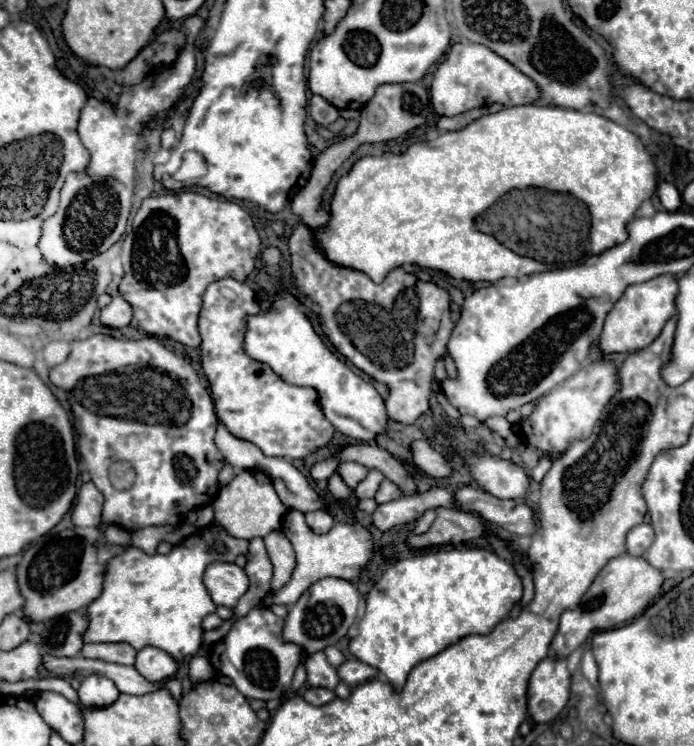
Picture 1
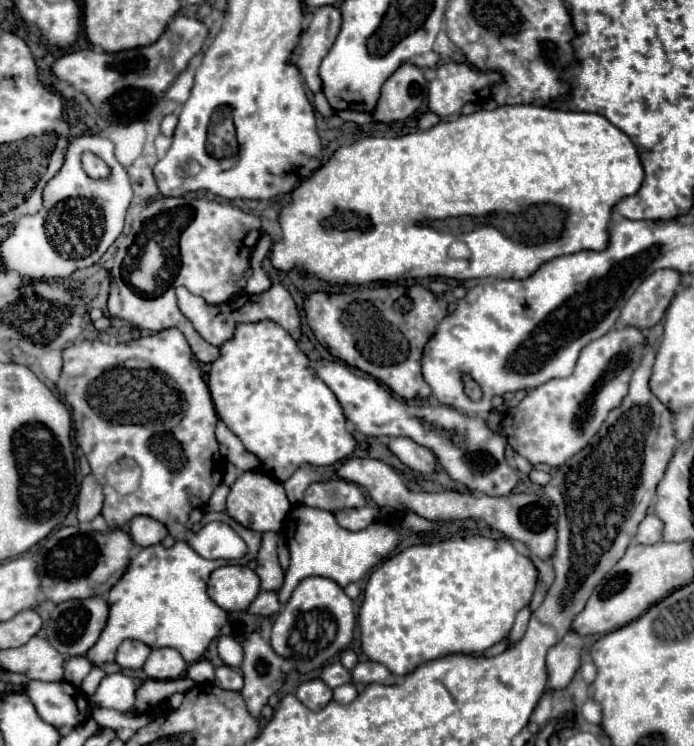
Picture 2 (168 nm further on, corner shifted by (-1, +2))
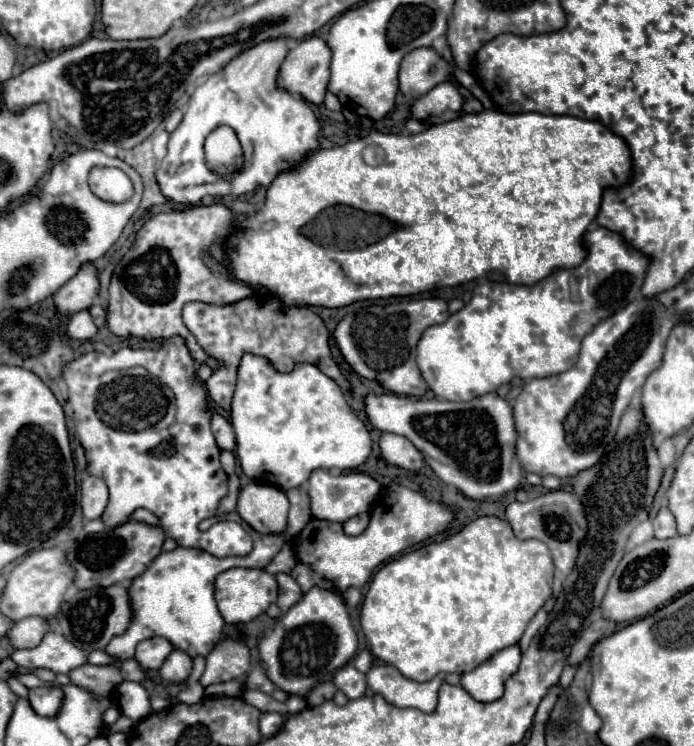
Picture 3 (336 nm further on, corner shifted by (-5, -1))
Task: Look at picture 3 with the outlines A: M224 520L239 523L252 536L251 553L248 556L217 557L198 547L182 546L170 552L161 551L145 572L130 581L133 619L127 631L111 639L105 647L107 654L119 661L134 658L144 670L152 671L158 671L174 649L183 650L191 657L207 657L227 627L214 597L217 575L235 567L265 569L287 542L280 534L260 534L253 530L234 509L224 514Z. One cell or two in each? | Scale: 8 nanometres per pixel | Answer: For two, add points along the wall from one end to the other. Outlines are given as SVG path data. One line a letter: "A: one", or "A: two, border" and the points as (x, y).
A: two, border (174, 648), (164, 637), (148, 637), (135, 647), (134, 657)

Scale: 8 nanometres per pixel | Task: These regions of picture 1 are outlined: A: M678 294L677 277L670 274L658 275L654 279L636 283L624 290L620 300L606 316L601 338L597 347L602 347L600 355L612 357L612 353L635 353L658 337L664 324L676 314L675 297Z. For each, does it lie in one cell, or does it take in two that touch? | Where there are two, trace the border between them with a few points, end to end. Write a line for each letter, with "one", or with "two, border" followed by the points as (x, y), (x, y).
A: one

